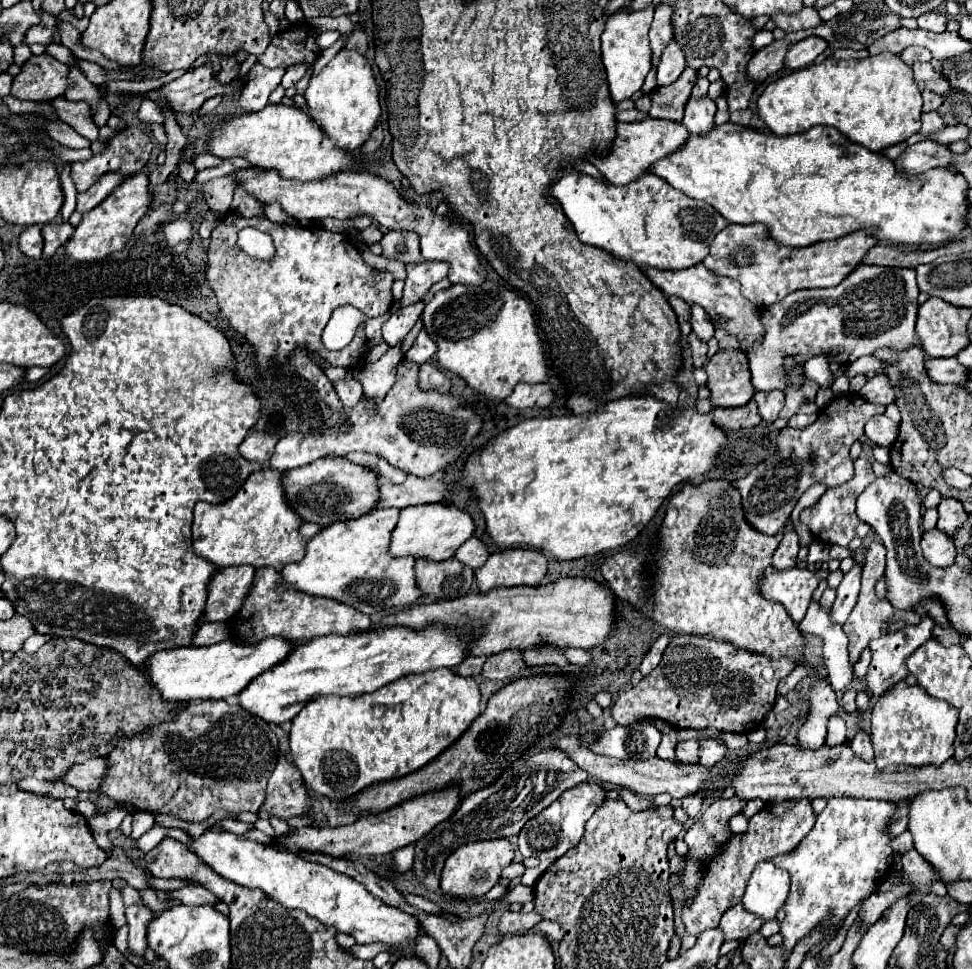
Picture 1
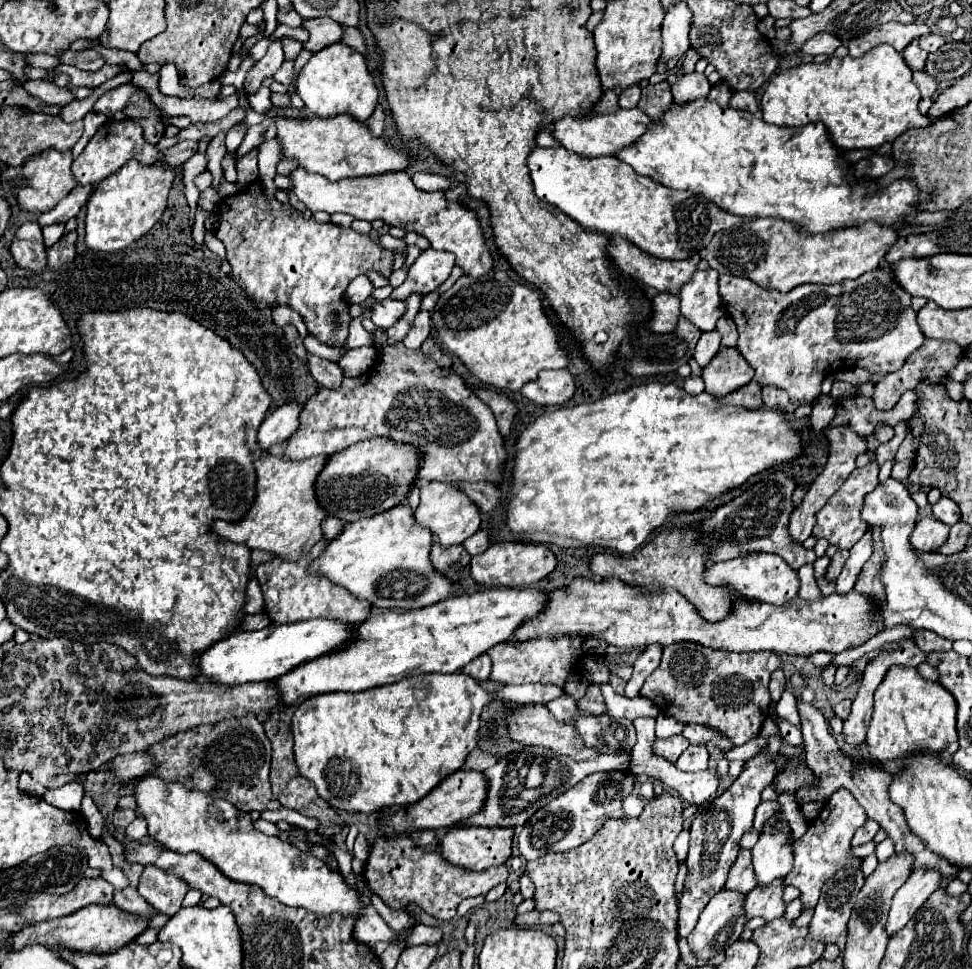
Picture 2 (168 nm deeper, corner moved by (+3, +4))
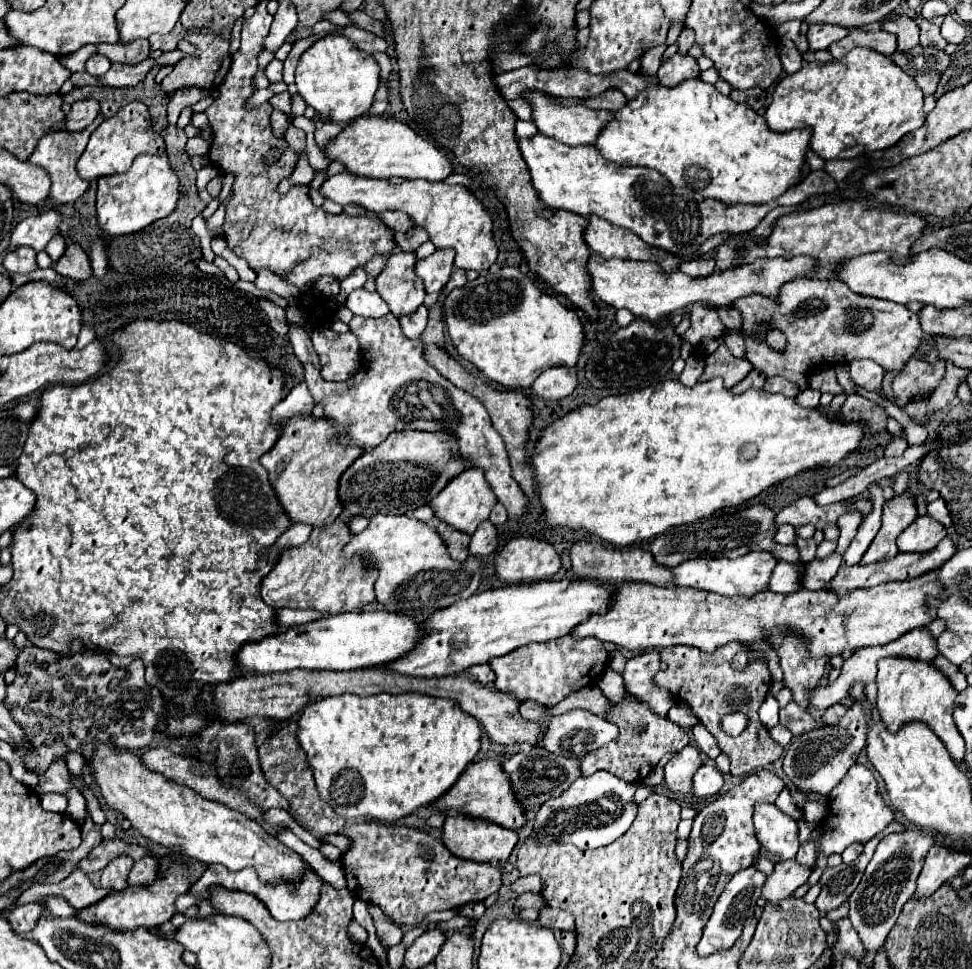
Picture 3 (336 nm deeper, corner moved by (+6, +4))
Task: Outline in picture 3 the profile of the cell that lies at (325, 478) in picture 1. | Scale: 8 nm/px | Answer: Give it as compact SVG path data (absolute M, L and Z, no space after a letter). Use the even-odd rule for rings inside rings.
M399 431L391 433L379 447L367 449L361 453L359 459L351 463L351 467L339 479L339 501L343 511L349 511L357 517L371 519L377 513L383 515L411 515L413 509L427 505L445 485L449 479L459 475L465 469L465 463L459 459L457 441L445 433L425 433L425 431Z

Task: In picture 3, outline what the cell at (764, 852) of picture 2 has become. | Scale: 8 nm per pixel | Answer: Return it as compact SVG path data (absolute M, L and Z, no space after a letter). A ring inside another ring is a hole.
M757 803L753 823L755 835L759 837L759 845L769 855L779 857L781 861L795 859L795 853L799 849L797 823L789 815L779 811L775 805Z

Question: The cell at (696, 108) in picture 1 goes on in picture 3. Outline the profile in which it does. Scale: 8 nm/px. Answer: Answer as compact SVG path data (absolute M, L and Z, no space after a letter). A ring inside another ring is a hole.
M673 55L657 71L659 83L665 87L675 87L687 79L699 77L699 65L689 55Z

